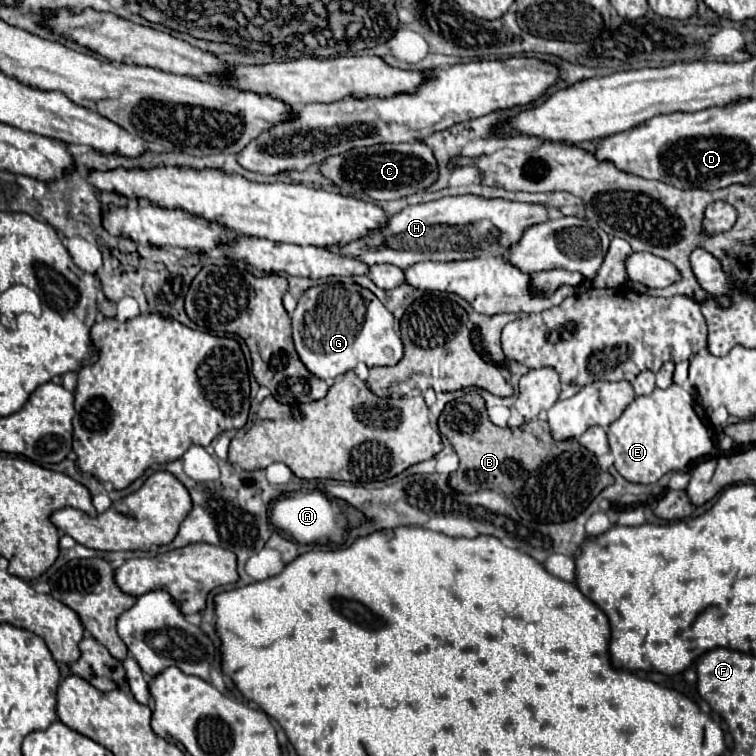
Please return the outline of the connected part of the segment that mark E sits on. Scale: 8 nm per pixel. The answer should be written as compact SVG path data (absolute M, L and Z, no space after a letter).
M672 384L666 390L656 388L648 396L638 396L608 428L610 452L618 474L628 482L654 484L666 472L688 470L692 462L712 456L714 442L692 404L692 394L678 384Z

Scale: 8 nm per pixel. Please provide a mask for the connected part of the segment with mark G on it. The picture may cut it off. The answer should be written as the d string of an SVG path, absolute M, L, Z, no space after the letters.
M330 282L308 288L292 314L292 326L300 360L322 380L346 374L358 362L374 368L394 366L402 360L402 340L394 332L392 312L370 290L360 286L346 288L342 282Z

